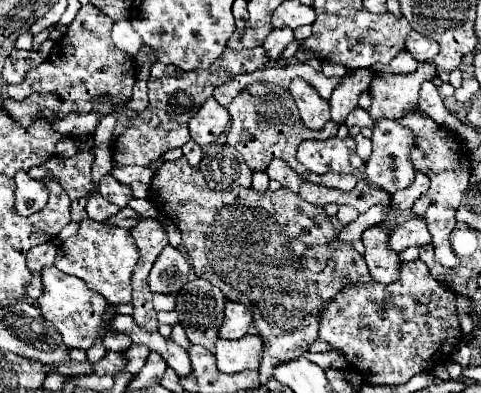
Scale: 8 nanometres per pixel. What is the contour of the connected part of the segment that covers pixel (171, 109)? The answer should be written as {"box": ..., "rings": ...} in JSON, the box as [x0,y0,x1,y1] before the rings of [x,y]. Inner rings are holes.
{"box":[112,46,268,166],"rings":[[[262,46],[250,48],[250,50],[244,48],[240,52],[226,48],[226,52],[212,64],[210,70],[184,72],[184,70],[178,70],[176,66],[166,66],[160,62],[154,64],[148,80],[148,108],[140,112],[132,120],[132,126],[114,142],[114,148],[112,148],[114,166],[148,166],[164,152],[184,146],[190,140],[188,120],[212,96],[214,88],[238,74],[250,74],[266,64],[268,64],[268,58]]]}

